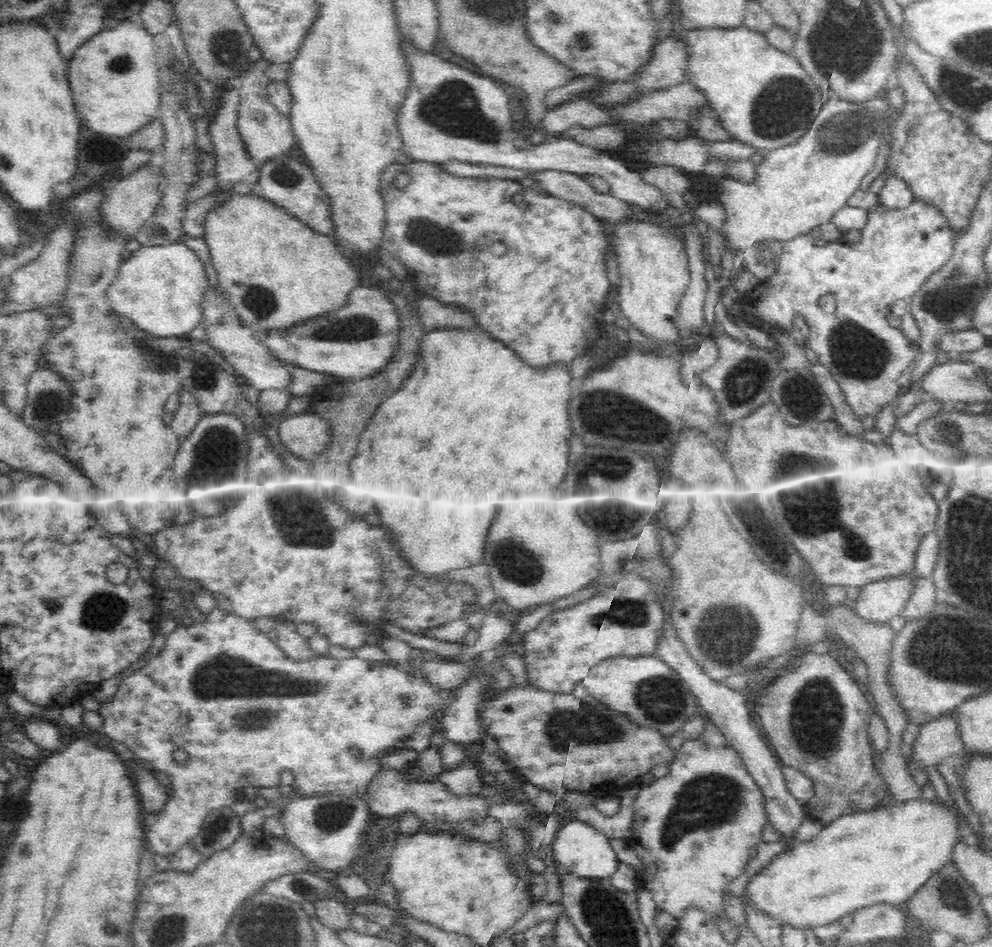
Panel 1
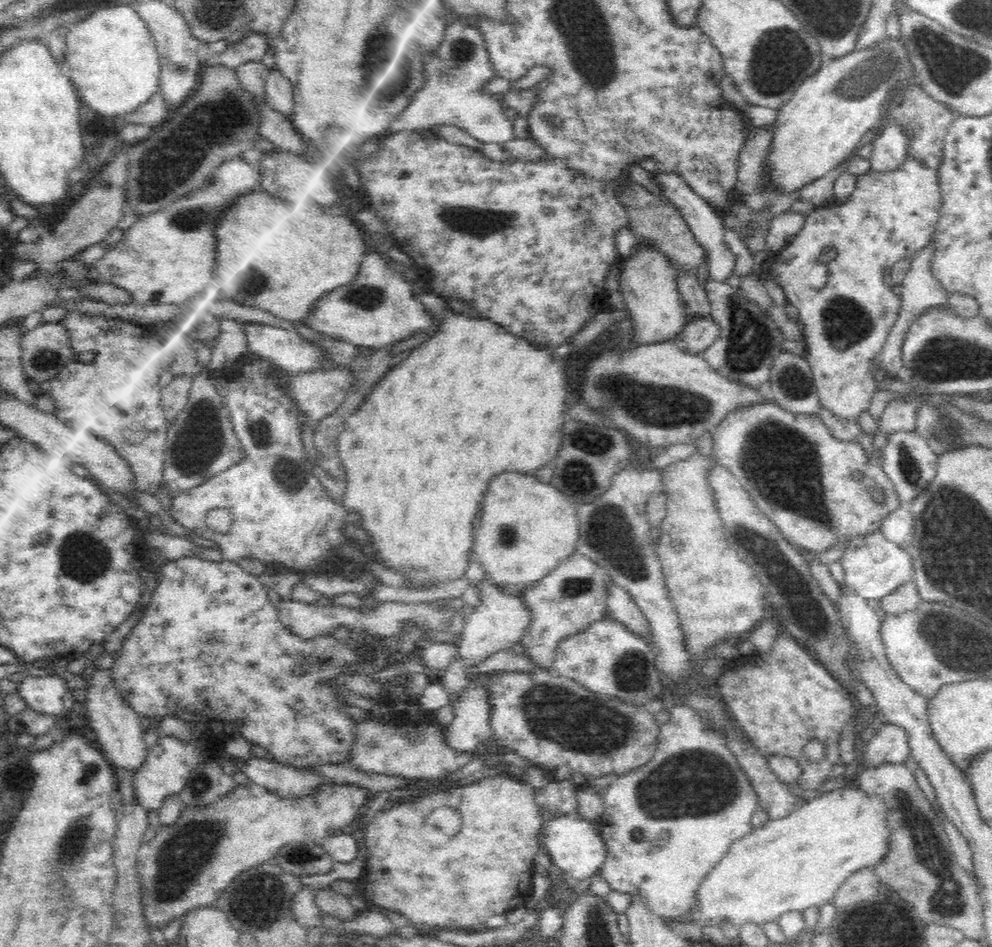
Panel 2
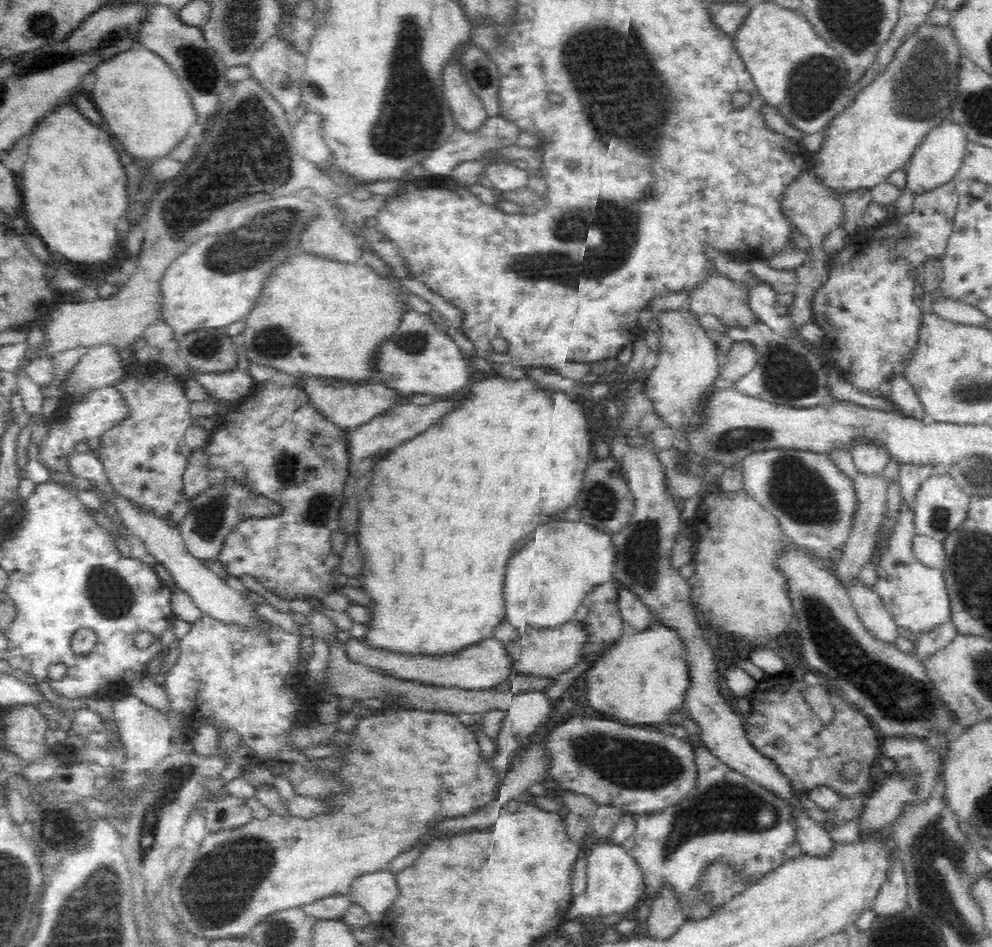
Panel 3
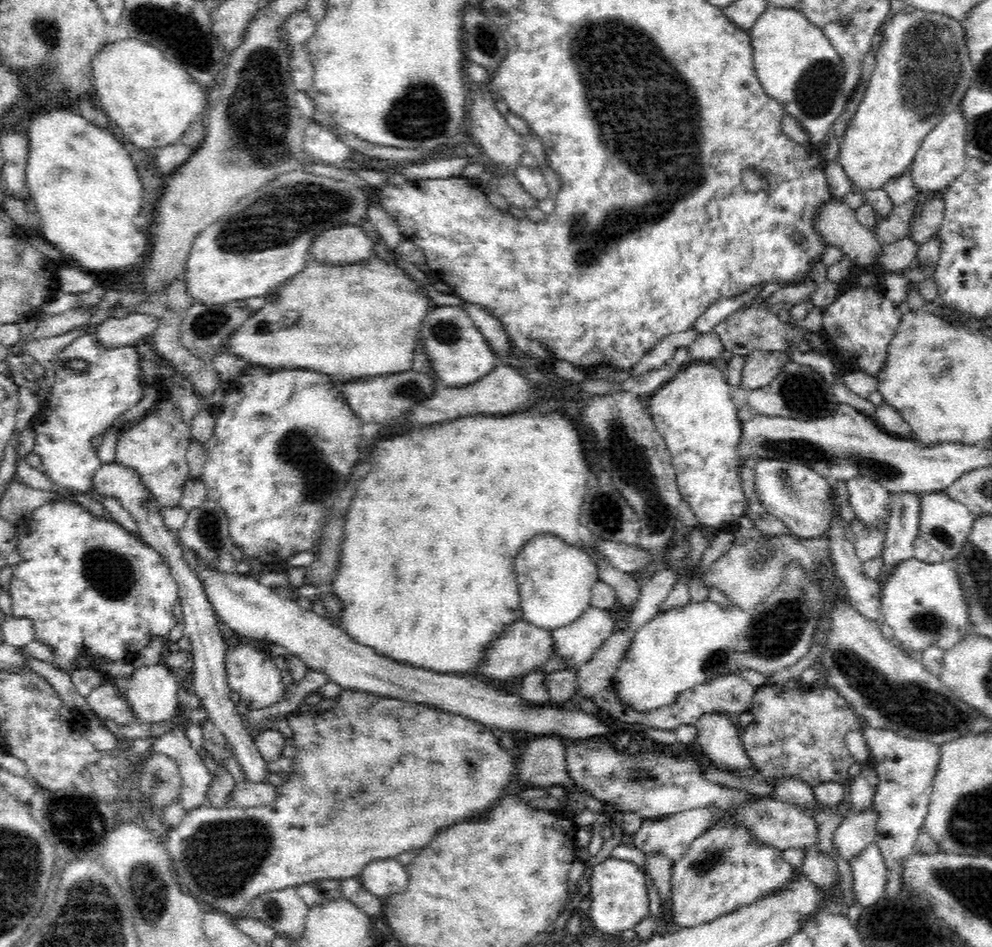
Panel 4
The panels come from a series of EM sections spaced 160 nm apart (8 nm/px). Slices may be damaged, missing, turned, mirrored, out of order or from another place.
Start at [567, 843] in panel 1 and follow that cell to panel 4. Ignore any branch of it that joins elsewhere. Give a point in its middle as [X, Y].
[620, 899]

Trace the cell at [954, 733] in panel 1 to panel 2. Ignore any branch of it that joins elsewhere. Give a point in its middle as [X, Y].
[890, 745]

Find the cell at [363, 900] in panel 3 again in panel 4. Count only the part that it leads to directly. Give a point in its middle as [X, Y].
[391, 876]

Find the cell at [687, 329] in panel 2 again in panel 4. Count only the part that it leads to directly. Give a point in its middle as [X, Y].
[761, 368]

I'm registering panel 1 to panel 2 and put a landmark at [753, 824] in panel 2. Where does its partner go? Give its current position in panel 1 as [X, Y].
[778, 845]

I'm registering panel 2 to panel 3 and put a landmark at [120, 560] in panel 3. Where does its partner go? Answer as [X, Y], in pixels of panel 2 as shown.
[99, 516]

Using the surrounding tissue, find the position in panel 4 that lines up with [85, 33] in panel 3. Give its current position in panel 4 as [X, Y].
[78, 20]

